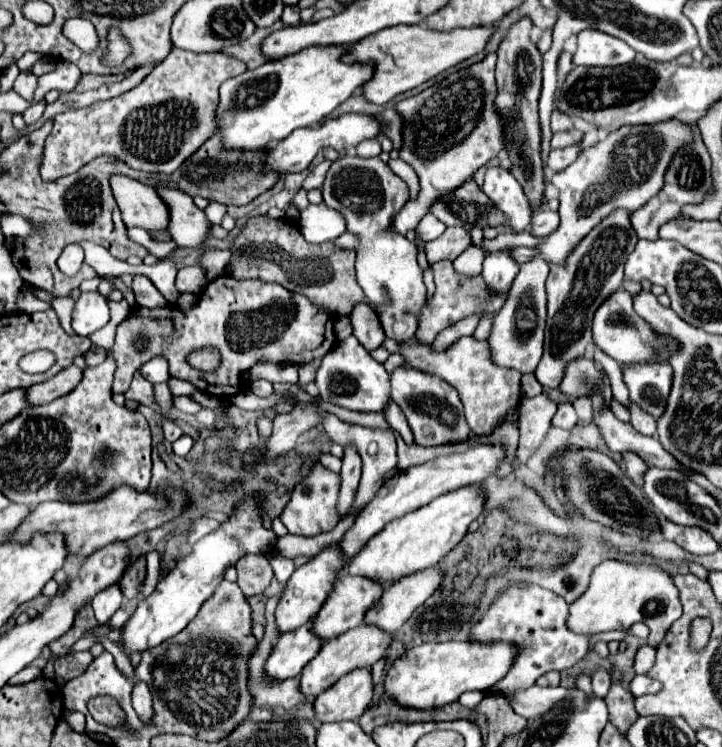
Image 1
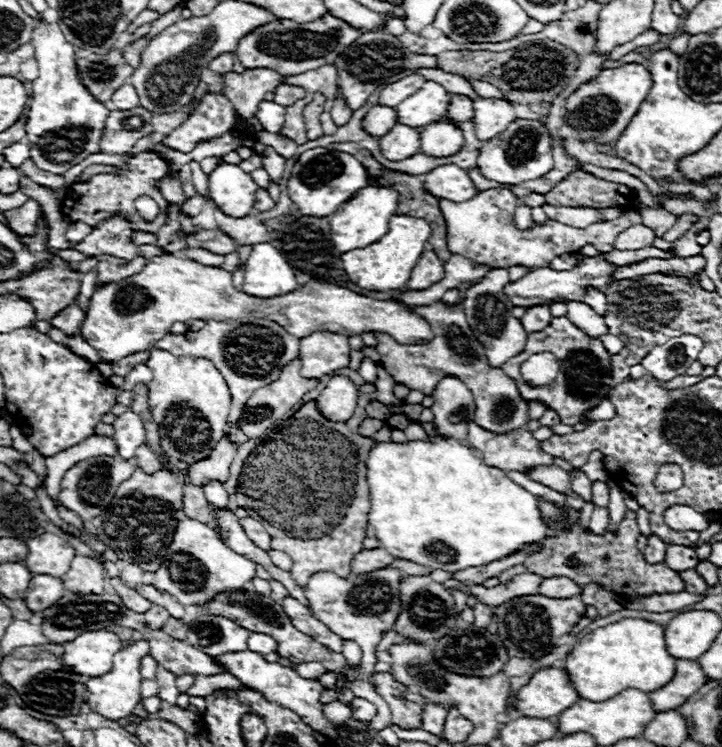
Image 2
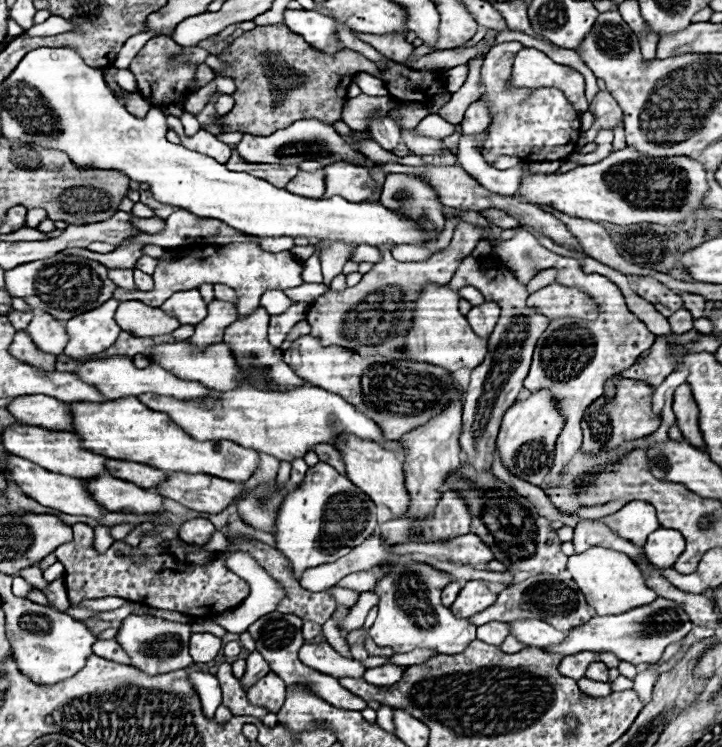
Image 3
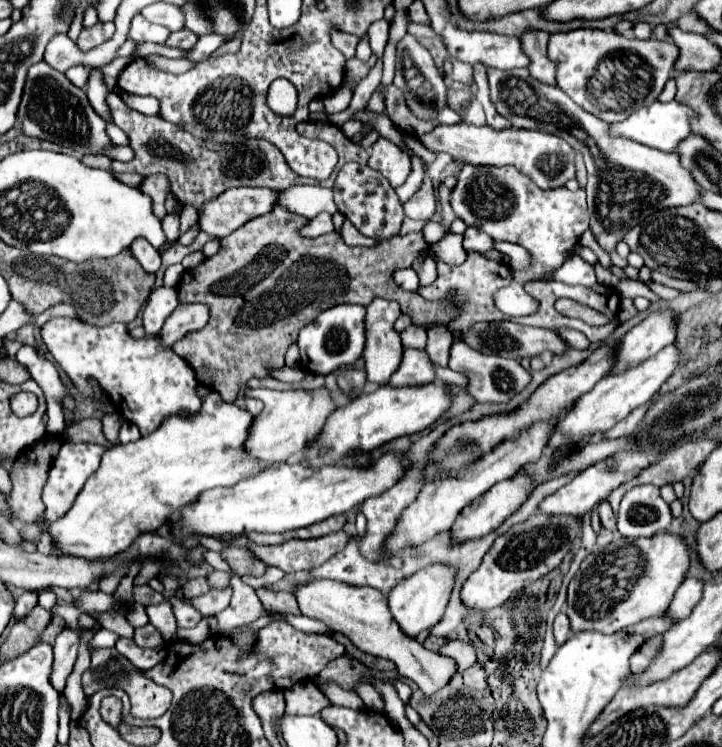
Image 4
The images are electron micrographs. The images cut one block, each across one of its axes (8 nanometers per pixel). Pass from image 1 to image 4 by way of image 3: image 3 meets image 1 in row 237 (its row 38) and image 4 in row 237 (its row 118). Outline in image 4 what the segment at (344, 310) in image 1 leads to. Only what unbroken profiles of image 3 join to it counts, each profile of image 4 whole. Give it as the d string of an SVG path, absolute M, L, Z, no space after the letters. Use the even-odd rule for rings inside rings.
M274 208L272 212L242 224L236 232L228 234L226 238L220 238L220 250L214 256L206 258L200 266L188 270L182 282L178 284L180 302L204 302L210 306L212 316L208 326L184 336L184 340L176 342L172 350L194 368L198 382L222 394L222 400L236 402L242 384L246 384L254 376L266 378L270 366L284 366L284 354L288 346L296 342L298 332L306 324L310 324L322 310L328 310L336 304L368 306L372 302L372 296L396 300L402 312L410 314L414 324L424 328L430 328L434 324L448 324L450 320L460 316L460 310L452 306L450 298L440 302L424 300L418 292L402 290L392 278L392 272L408 268L408 264L412 264L414 258L418 258L426 250L422 232L394 236L392 240L378 242L374 248L362 248L362 246L352 248L346 246L336 232L320 236L316 240L304 240L296 232L300 224L306 224L302 216L292 216L292 212Z

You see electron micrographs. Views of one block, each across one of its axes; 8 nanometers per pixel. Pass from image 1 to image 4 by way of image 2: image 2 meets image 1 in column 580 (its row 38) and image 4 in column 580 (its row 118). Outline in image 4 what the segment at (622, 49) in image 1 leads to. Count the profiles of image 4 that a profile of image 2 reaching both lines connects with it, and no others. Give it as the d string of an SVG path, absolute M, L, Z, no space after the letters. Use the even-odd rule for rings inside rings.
M578 28L550 34L548 58L558 62L556 84L560 90L600 120L612 124L626 120L636 110L658 100L674 68L676 46L656 38L638 40L616 32Z

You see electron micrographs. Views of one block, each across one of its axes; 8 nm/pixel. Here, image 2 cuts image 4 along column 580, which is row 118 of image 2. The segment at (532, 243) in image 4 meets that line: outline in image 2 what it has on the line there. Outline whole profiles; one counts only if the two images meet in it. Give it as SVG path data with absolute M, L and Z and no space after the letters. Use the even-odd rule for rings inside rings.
M206 94L196 112L184 124L174 128L162 140L162 144L178 152L190 152L200 140L220 136L234 128L236 110L232 108L230 100L222 94Z

